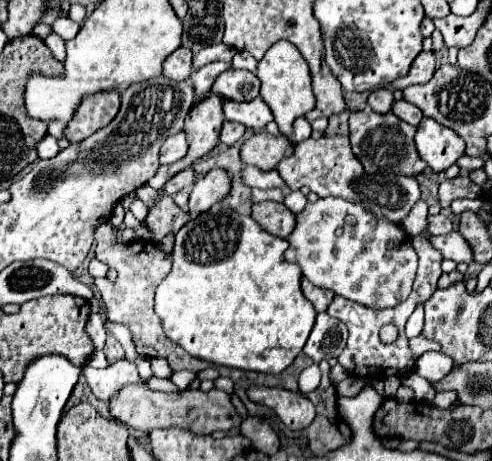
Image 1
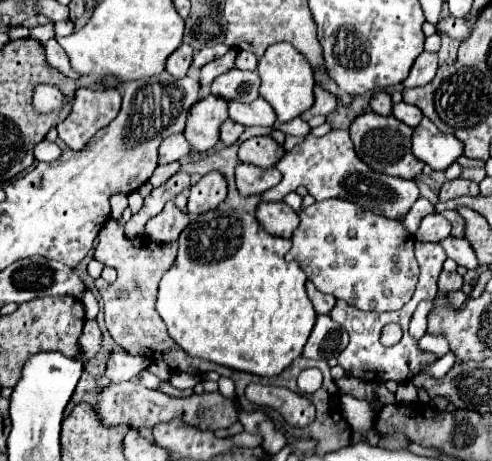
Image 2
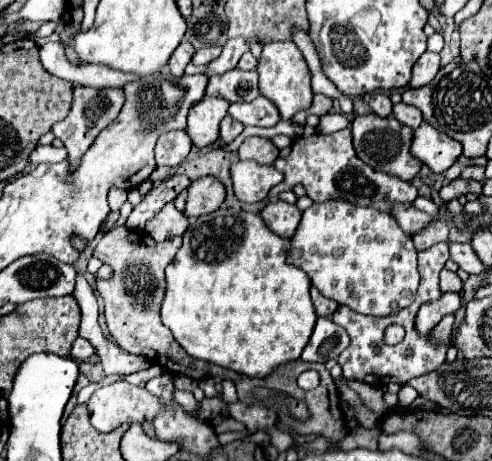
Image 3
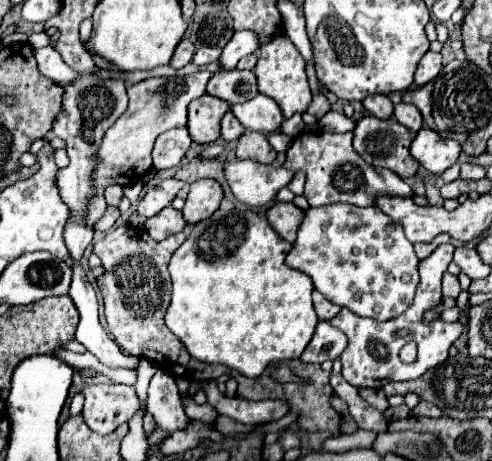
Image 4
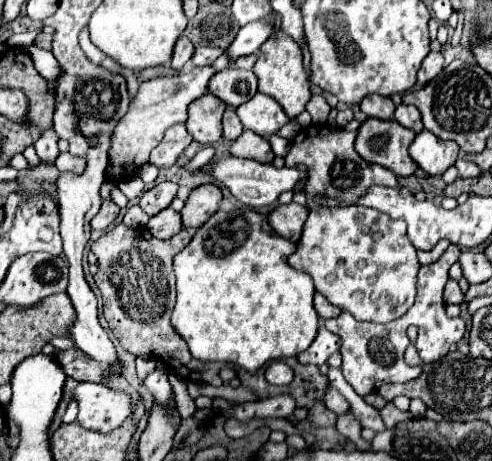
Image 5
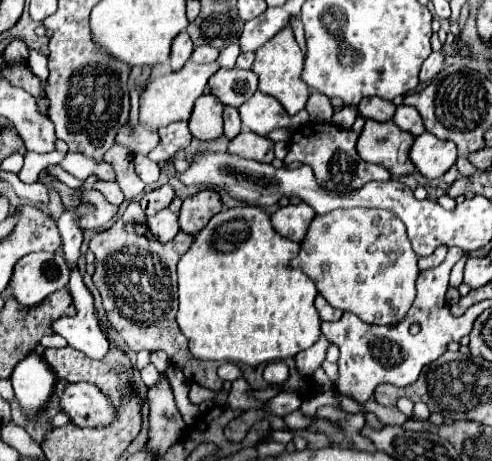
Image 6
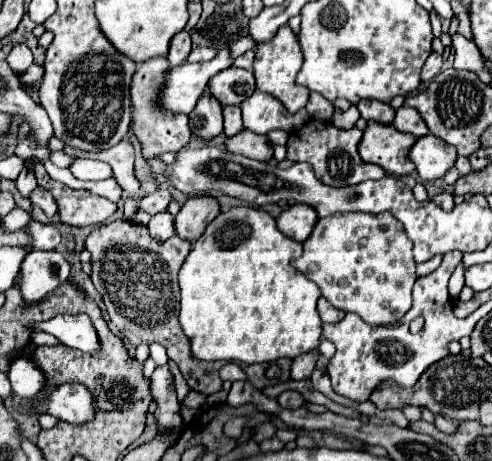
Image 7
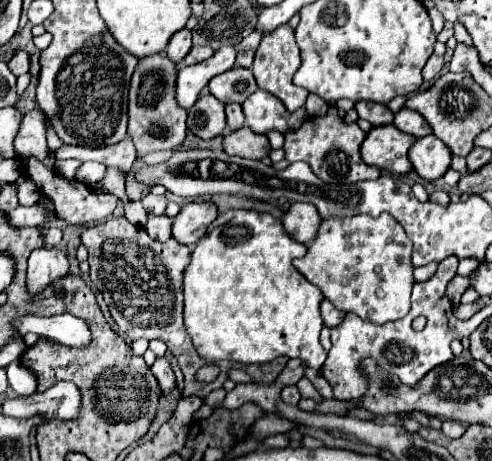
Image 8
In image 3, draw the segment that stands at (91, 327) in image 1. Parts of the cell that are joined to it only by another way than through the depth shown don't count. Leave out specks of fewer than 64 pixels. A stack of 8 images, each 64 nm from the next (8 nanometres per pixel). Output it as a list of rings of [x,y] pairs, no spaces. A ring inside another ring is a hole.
[[[78,337],[75,340],[71,349],[72,356],[79,359],[86,359],[94,353],[92,345],[86,339],[81,337]]]

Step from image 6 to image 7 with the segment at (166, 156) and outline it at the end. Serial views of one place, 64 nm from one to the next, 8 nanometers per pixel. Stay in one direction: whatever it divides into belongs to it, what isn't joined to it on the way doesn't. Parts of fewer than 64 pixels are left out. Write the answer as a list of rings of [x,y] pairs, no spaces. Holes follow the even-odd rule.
[[[152,58],[146,60],[136,68],[136,74],[132,78],[130,94],[132,94],[132,130],[138,138],[142,156],[146,160],[162,154],[162,152],[178,152],[184,148],[190,140],[190,128],[188,128],[188,116],[168,116],[168,112],[160,112],[156,108],[156,96],[160,96],[160,88],[164,88],[164,76],[168,74],[170,66],[166,58]]]

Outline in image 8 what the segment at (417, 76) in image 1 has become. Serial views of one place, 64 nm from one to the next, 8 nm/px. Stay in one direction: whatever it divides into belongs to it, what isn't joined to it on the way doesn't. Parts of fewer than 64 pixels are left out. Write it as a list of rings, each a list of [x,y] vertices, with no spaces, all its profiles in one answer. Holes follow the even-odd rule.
[[[432,54],[432,56],[430,56],[430,60],[426,62],[424,70],[422,70],[424,80],[434,80],[434,78],[440,74],[440,70],[442,70],[442,68],[444,68],[444,58],[442,58],[442,56]]]

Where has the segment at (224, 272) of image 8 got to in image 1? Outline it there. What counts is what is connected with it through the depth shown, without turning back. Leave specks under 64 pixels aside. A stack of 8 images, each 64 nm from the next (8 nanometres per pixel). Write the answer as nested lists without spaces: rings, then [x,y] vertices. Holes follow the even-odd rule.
[[[210,210],[204,212],[200,216],[196,216],[194,220],[190,220],[178,234],[176,234],[176,246],[174,246],[174,264],[170,274],[160,282],[160,286],[156,288],[156,304],[154,310],[156,314],[162,318],[164,324],[164,334],[168,338],[172,338],[172,342],[176,342],[178,346],[182,346],[190,356],[212,362],[212,364],[220,364],[220,366],[230,366],[230,368],[240,368],[240,370],[254,370],[254,372],[262,372],[262,374],[280,374],[282,370],[286,370],[292,360],[302,352],[308,334],[314,326],[314,318],[316,318],[316,310],[314,306],[306,300],[306,296],[300,290],[300,280],[302,280],[302,272],[298,264],[290,264],[284,260],[284,252],[288,248],[288,242],[284,238],[276,238],[268,232],[264,232],[254,220],[252,216],[242,216],[234,210]]]

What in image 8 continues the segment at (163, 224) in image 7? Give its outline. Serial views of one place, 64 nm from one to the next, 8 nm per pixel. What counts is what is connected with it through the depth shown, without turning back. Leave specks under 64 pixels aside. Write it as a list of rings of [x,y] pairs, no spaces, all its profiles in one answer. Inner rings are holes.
[[[154,216],[148,218],[144,230],[148,232],[148,236],[152,236],[154,240],[166,242],[172,236],[172,220],[168,216]]]

